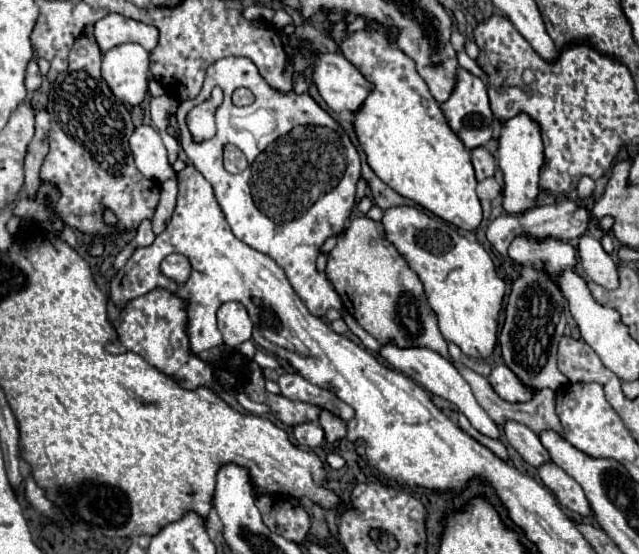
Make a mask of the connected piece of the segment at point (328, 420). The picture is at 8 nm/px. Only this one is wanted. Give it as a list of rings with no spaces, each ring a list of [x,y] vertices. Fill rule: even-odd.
[[[321,411],[319,423],[325,431],[325,441],[327,443],[335,443],[335,441],[339,441],[347,435],[347,423],[343,419],[339,419],[337,415],[329,413],[329,411]]]

